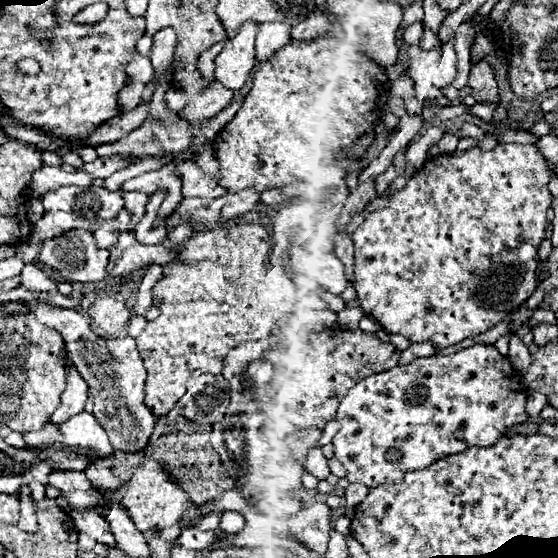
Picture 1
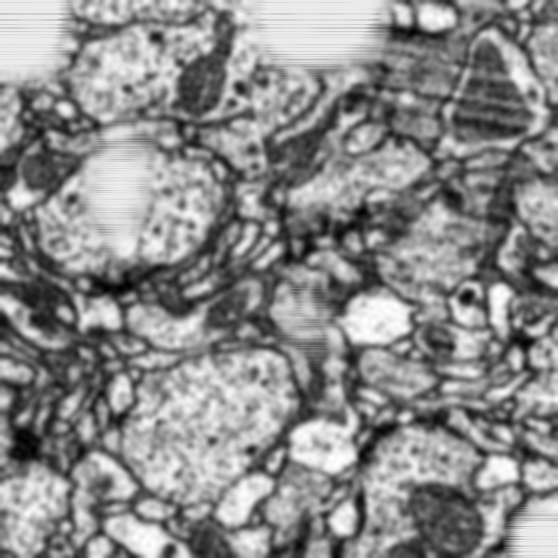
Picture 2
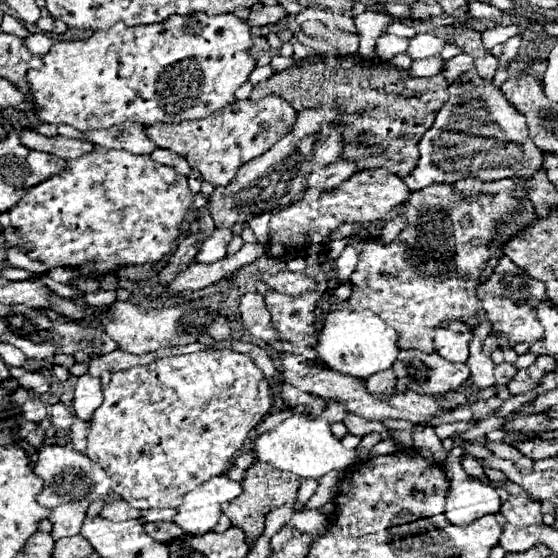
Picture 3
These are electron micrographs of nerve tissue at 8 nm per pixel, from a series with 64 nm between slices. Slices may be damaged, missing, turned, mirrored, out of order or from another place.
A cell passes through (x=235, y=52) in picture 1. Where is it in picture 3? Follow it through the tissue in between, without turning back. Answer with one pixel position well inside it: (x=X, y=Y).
(x=200, y=513)

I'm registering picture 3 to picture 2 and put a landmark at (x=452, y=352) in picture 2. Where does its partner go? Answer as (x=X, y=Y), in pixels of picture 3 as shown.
(x=432, y=382)

